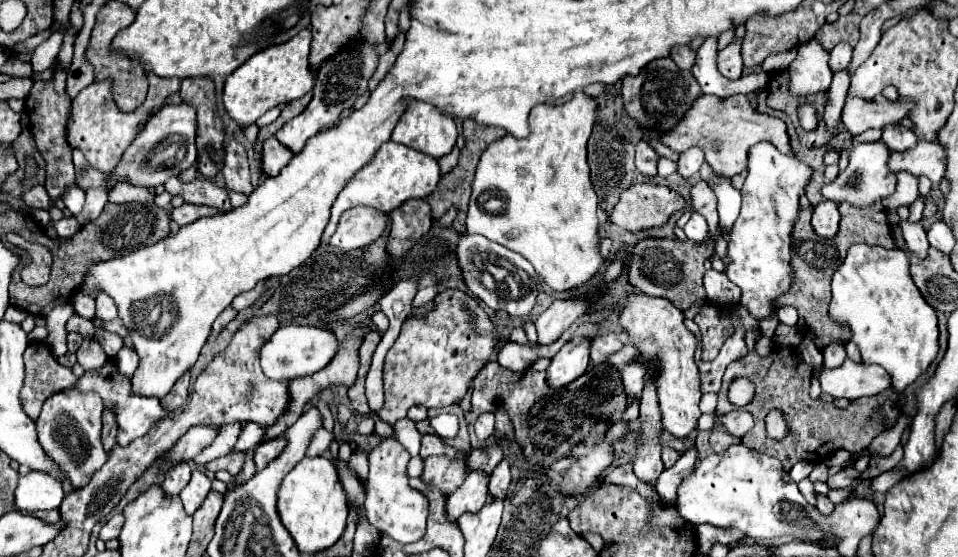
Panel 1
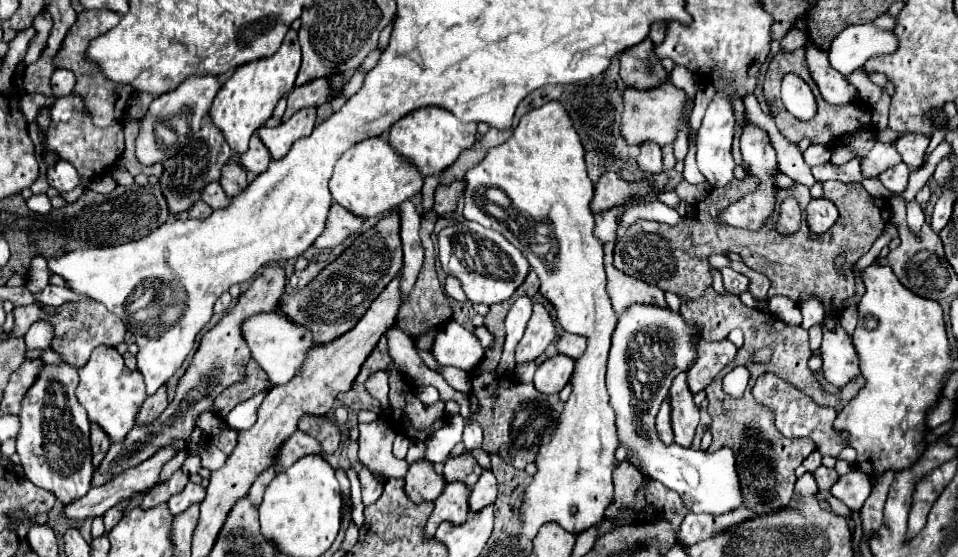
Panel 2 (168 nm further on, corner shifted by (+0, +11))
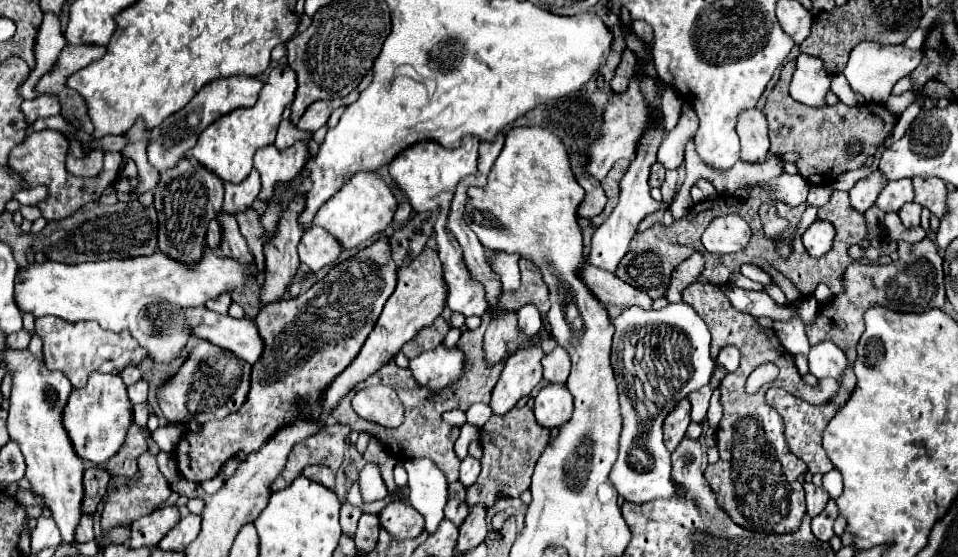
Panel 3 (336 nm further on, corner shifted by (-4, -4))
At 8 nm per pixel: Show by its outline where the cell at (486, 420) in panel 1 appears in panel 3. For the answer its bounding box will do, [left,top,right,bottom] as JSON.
[458,455,480,489]

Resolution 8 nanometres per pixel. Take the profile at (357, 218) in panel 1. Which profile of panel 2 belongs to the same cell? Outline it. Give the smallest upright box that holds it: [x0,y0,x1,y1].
[314,204,362,248]

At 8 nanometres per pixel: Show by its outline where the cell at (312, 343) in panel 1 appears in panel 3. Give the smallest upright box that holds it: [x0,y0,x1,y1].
[186,307,264,363]

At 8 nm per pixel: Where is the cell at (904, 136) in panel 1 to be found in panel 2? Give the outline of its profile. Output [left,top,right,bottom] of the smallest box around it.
[894,132,930,170]

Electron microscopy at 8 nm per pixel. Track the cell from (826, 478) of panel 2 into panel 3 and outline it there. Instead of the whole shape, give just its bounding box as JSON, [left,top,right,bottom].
[804,481,828,517]

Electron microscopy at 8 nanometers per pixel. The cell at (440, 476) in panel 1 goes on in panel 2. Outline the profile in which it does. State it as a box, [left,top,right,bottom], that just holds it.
[404,460,446,502]

